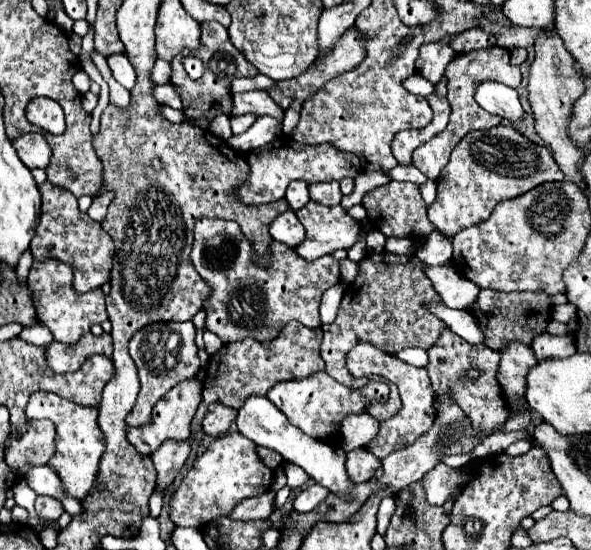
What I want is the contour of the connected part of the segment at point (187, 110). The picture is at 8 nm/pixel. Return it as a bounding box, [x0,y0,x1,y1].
[171,23,259,129]

